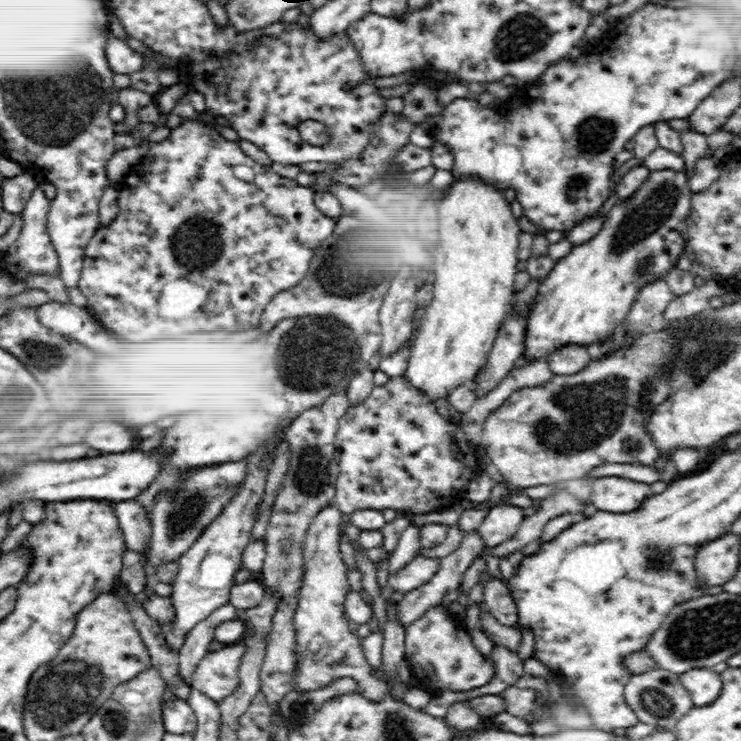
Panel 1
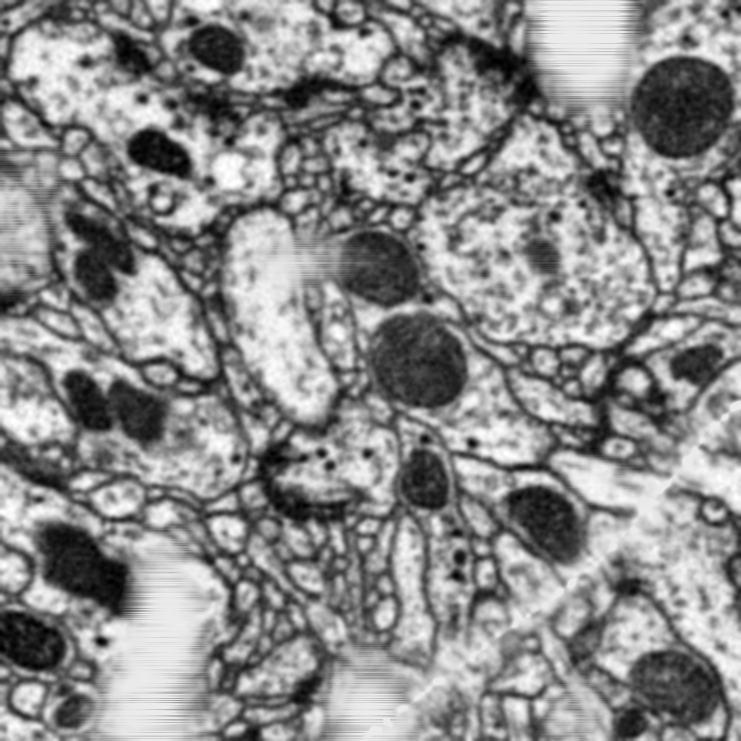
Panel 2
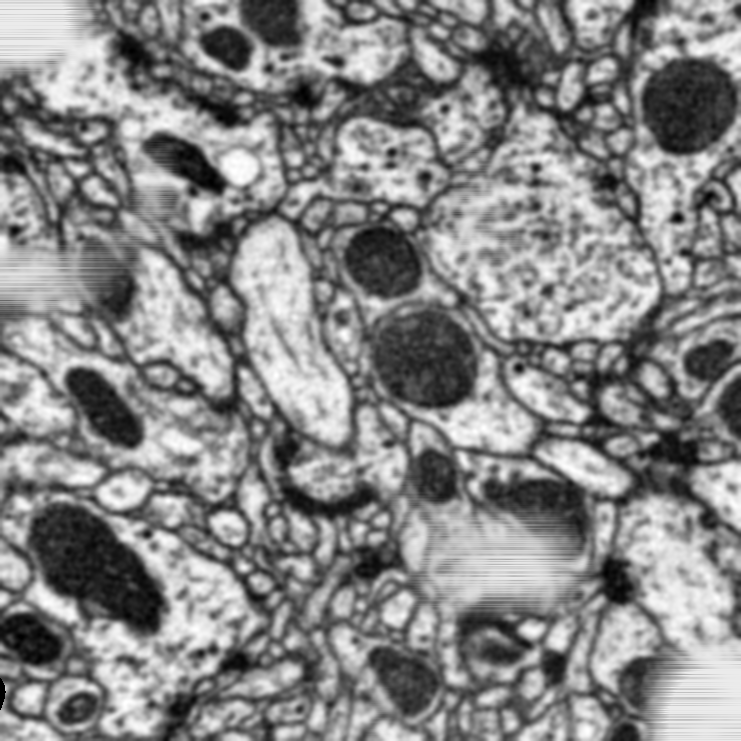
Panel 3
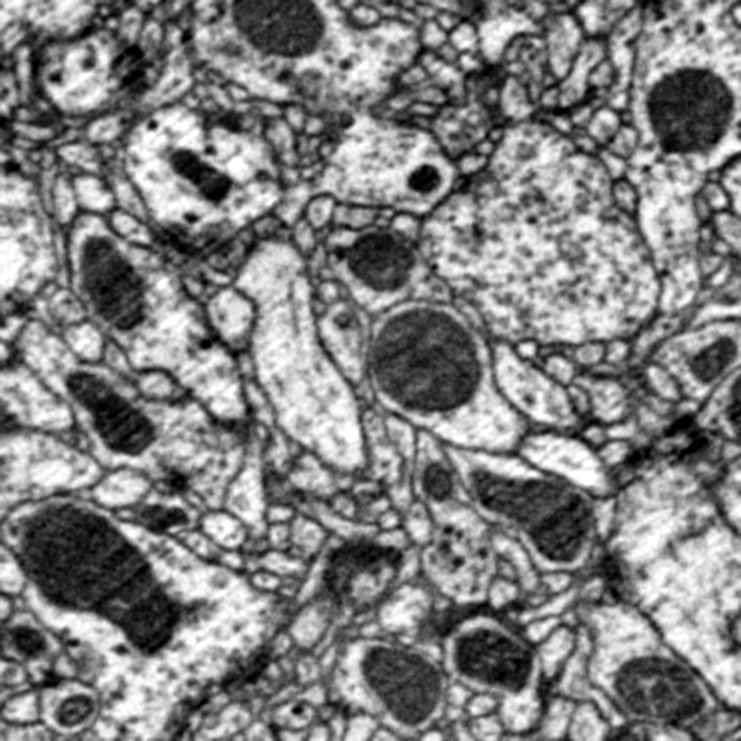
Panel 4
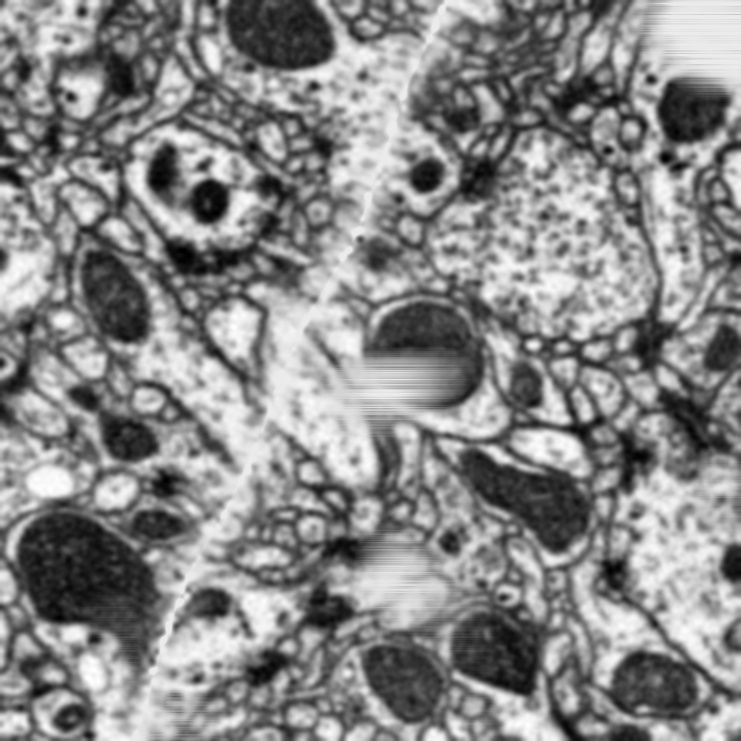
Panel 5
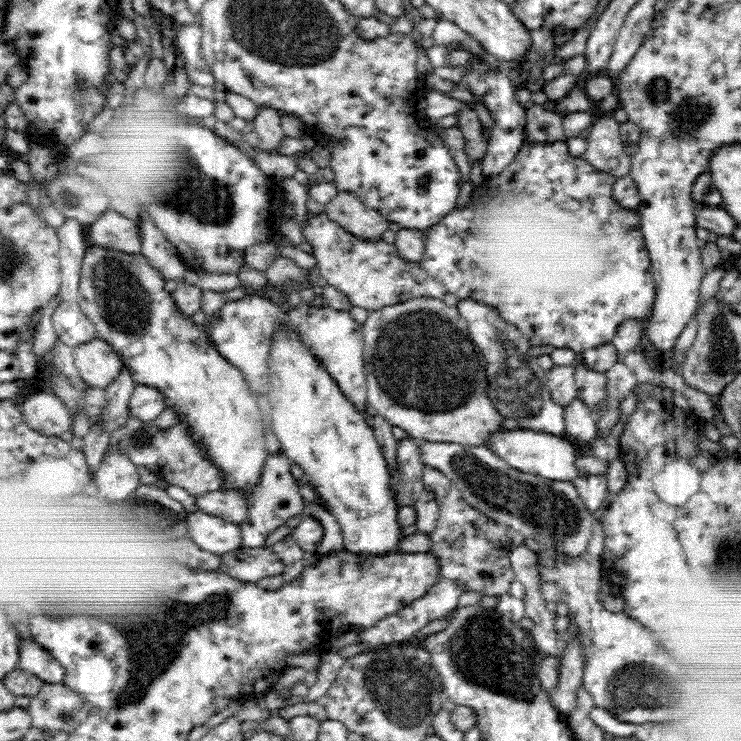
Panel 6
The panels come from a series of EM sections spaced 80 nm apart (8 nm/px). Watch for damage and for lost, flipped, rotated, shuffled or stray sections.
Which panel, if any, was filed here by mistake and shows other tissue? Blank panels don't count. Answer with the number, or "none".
none

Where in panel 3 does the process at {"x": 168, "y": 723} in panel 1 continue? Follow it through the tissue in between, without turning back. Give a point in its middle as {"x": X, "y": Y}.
{"x": 552, "y": 731}

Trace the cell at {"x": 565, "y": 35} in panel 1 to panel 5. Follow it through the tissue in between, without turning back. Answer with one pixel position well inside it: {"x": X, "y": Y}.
{"x": 273, "y": 36}

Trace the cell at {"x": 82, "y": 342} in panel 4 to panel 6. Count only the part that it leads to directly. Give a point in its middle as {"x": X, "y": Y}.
{"x": 98, "y": 365}

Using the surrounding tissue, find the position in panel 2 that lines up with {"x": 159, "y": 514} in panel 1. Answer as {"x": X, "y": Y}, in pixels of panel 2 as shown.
{"x": 575, "y": 521}

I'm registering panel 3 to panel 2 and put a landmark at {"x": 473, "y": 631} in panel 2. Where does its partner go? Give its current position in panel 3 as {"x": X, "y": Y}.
{"x": 477, "y": 622}

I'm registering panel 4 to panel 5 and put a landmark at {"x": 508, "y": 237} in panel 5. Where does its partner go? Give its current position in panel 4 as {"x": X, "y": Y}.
{"x": 506, "y": 243}

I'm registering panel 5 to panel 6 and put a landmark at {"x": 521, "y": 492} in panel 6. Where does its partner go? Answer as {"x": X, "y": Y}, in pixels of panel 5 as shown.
{"x": 523, "y": 486}

